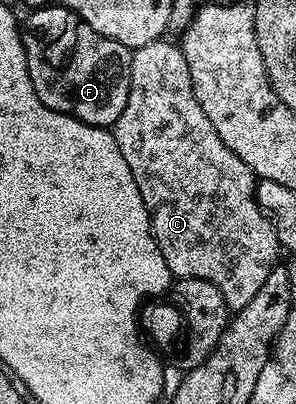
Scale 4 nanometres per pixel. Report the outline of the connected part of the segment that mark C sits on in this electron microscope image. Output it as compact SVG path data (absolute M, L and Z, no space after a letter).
M158 40L133 50L131 88L127 96L127 108L123 108L123 116L119 116L117 125L112 127L113 135L119 144L119 152L123 152L123 160L127 160L127 168L131 168L131 176L135 176L135 184L143 196L143 204L149 209L149 226L153 230L153 239L159 252L163 252L163 260L167 260L170 275L177 280L198 278L215 284L215 288L219 288L219 292L223 292L223 300L229 305L230 311L236 312L242 310L247 304L251 304L255 292L259 292L263 280L267 280L267 272L271 272L271 268L278 265L277 233L272 222L257 206L258 179L253 170L247 168L247 164L243 164L243 160L239 160L239 156L235 156L235 152L231 152L231 148L227 148L227 144L223 144L223 140L219 140L219 132L215 132L211 120L207 120L207 112L203 112L203 108L195 100L191 88L191 76L187 72L187 60L183 56L180 45L173 43L172 46L171 43L165 41Z

